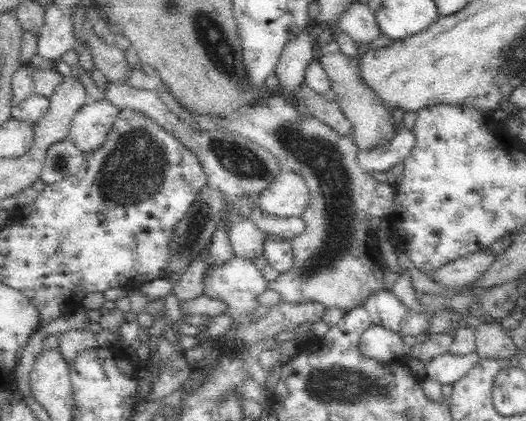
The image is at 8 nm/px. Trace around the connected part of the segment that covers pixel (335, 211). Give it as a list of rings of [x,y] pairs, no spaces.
[[[270,95],[257,100],[251,107],[234,112],[230,118],[195,118],[201,130],[234,132],[259,144],[278,159],[282,171],[299,174],[308,185],[311,199],[307,210],[301,216],[304,232],[289,239],[292,247],[292,266],[286,272],[279,270],[279,274],[267,284],[267,288],[279,292],[283,300],[289,303],[310,301],[324,305],[326,310],[336,308],[346,313],[362,307],[372,293],[385,288],[384,276],[387,270],[376,243],[376,230],[379,229],[381,217],[387,218],[392,214],[396,194],[394,186],[376,181],[359,165],[359,150],[350,136],[340,134],[310,114],[302,113],[294,99]]]

